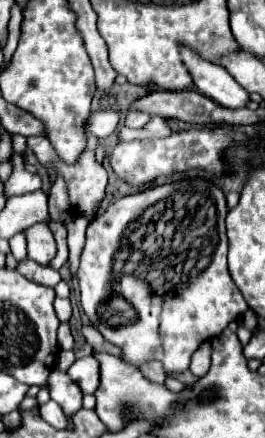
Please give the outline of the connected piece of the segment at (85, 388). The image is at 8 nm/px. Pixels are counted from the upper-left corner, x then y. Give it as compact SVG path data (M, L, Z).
M92 356L78 358L68 368L68 376L72 378L72 382L76 382L80 386L82 394L94 394L98 388L98 378L100 378L96 358L92 358Z

